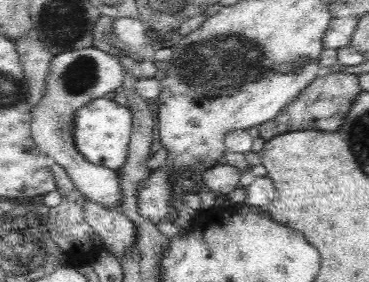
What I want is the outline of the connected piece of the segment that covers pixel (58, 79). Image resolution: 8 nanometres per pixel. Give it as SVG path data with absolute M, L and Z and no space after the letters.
M83 47L58 54L51 61L46 78L44 95L33 108L32 138L36 140L38 150L52 158L63 168L75 185L76 192L85 202L99 204L105 210L114 210L124 214L125 190L120 186L120 178L115 170L102 165L92 164L78 152L76 140L73 139L74 119L77 112L91 100L102 98L106 94L123 86L125 68L117 53L106 53L95 47Z

